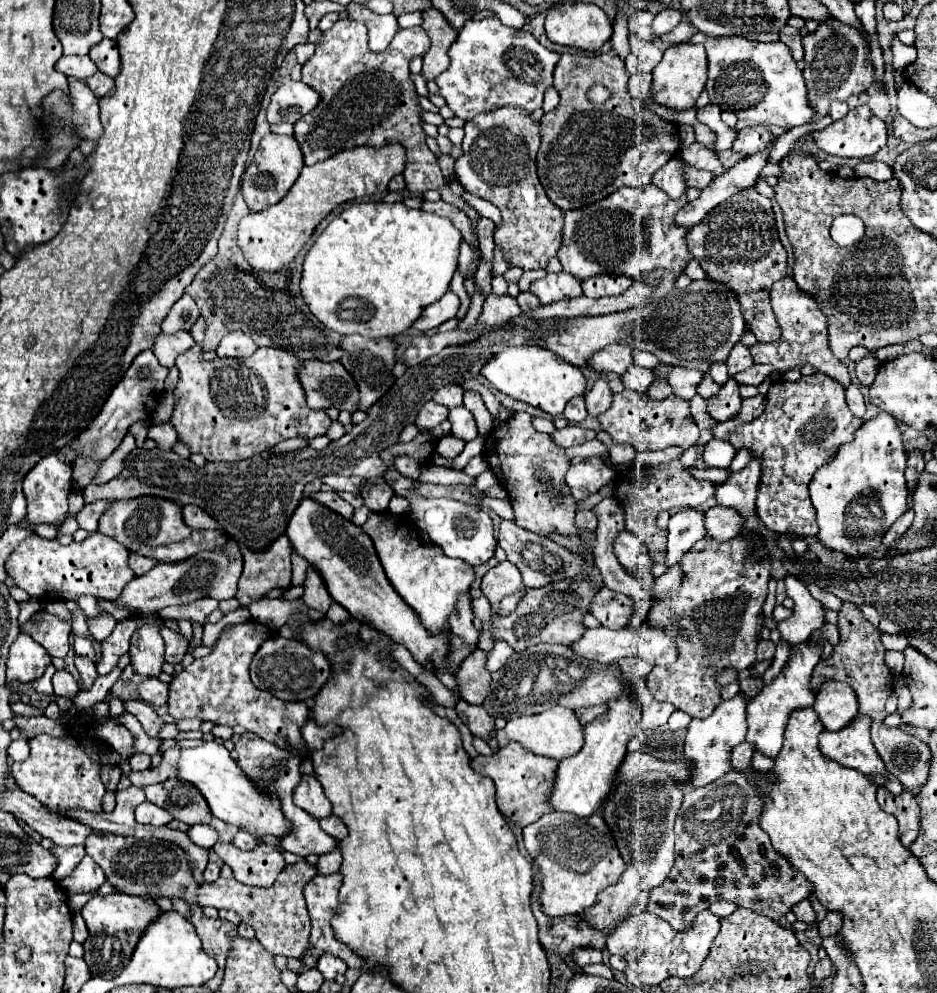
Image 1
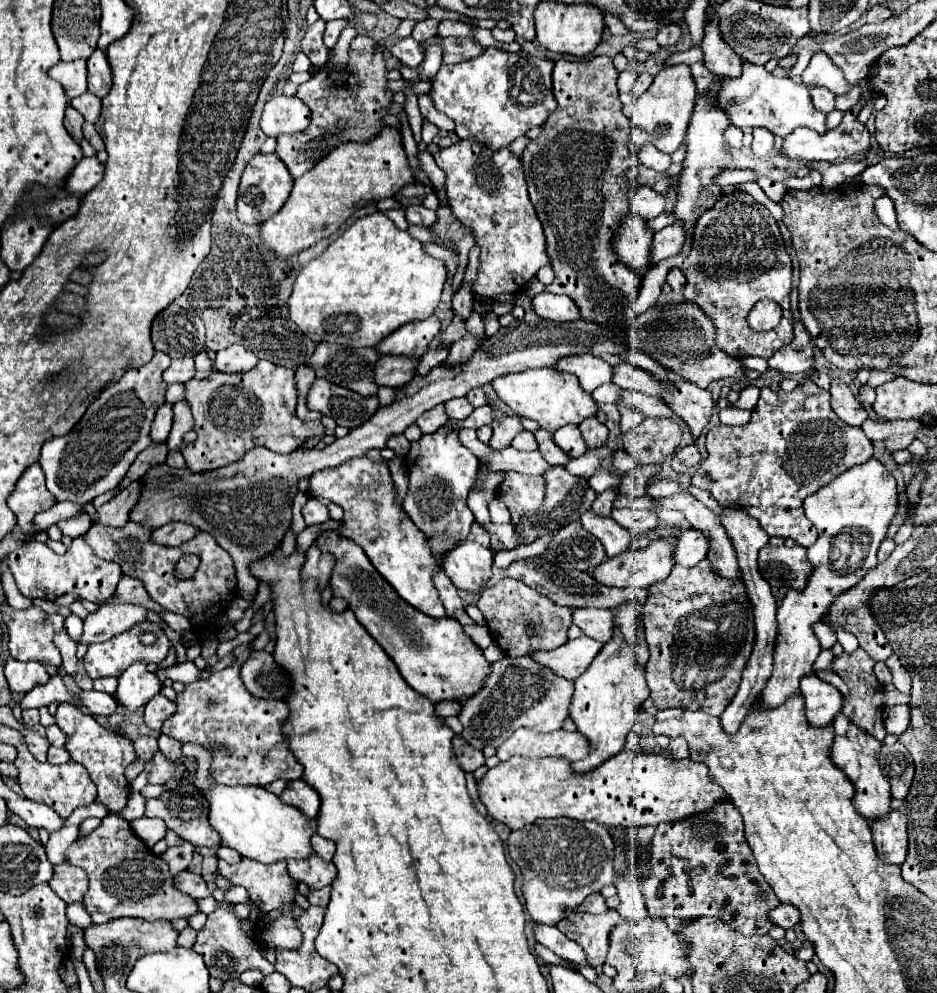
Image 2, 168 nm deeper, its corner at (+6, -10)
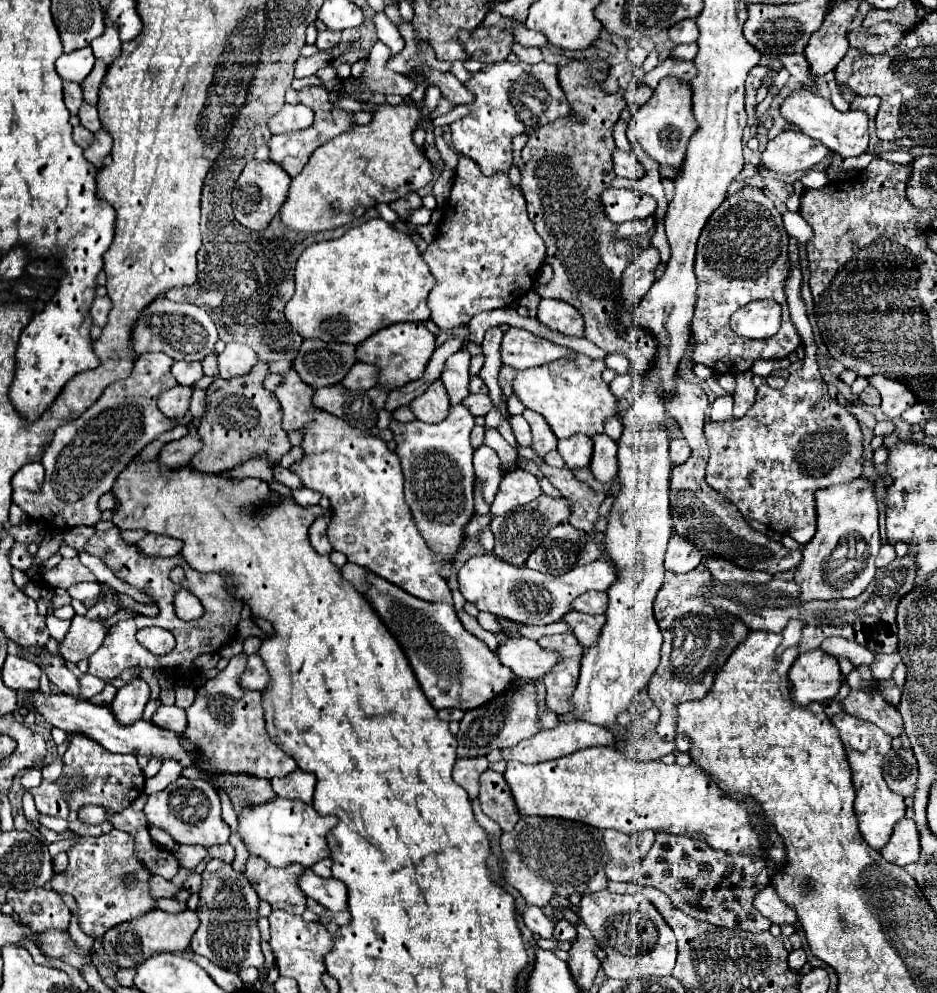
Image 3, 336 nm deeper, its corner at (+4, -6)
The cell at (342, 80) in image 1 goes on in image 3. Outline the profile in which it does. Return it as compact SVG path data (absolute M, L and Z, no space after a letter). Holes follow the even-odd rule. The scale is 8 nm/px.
M306 86L302 90L298 90L298 100L306 106L310 106L314 110L314 122L310 128L306 130L298 130L298 132L290 132L290 134L278 134L278 136L272 136L268 140L268 146L270 146L270 160L274 160L276 164L280 164L292 178L298 176L308 158L312 156L312 152L322 146L326 140L350 130L356 122L354 122L354 114L352 112L346 112L346 110L340 110L336 104L330 102L330 94L326 88L322 86Z

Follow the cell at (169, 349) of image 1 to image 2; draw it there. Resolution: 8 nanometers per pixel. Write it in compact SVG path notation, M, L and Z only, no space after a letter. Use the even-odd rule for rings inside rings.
M178 358L178 360L172 360L170 368L164 372L164 380L168 384L174 384L174 382L188 382L192 380L196 374L194 370L194 360L192 358Z

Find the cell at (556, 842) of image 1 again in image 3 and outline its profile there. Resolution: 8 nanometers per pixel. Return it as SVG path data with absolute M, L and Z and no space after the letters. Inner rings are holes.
M524 816L514 830L502 834L500 846L506 860L504 876L508 884L514 886L530 906L544 908L554 894L568 898L572 894L600 892L608 886L604 874L608 852L602 830L594 826L562 818Z

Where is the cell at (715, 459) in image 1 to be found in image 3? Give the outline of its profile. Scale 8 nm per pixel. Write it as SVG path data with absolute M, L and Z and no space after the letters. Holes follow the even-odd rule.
M672 440L670 442L670 460L674 464L684 464L690 458L690 446L686 444L686 440Z

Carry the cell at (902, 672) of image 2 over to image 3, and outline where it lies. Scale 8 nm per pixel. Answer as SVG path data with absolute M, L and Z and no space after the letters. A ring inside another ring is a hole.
M894 652L894 654L876 654L876 660L872 662L872 674L876 680L888 680L896 668L896 664L900 662L900 654Z

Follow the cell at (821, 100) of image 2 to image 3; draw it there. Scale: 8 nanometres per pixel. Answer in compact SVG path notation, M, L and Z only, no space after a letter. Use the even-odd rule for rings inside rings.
M792 54L792 56L780 56L784 68L802 84L808 86L808 78L812 78L812 74L808 74L808 60L802 54Z

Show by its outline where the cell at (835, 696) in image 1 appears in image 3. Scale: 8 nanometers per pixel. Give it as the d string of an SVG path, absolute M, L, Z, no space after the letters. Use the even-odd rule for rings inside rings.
M810 650L796 658L790 668L792 700L800 706L832 700L840 690L838 660L822 650Z

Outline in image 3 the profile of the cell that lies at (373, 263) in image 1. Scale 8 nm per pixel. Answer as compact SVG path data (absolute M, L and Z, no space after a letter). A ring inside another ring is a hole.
M372 218L356 228L350 228L336 240L326 240L308 246L296 262L296 294L286 304L286 318L302 334L302 338L320 338L324 342L360 344L380 328L398 322L426 322L430 310L426 298L436 280L428 264L422 260L418 246L410 236L396 230L382 218Z

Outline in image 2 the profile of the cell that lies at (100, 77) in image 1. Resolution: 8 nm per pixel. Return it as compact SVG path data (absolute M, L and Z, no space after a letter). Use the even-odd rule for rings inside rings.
M86 92L86 94L78 96L78 98L74 98L74 100L72 100L72 106L74 106L82 116L84 116L84 120L86 120L86 122L96 124L98 116L100 116L102 100L100 100L100 98L94 98L94 94Z

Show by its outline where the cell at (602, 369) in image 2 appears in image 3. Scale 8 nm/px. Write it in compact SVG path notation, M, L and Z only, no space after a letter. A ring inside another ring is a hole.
M510 328L504 334L500 352L502 352L502 362L516 370L536 368L562 358L564 360L578 358L578 352L566 346L558 346L550 340L538 338L532 332L526 332L522 328Z

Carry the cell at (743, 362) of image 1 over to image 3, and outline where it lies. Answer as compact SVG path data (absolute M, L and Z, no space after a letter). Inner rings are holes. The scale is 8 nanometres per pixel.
M760 360L760 362L756 362L756 366L752 366L752 374L766 378L766 376L770 376L770 372L774 372L774 370L778 370L778 368L780 368L780 362Z

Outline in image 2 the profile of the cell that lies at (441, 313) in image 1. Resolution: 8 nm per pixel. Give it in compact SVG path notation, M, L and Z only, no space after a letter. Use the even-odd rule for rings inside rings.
M430 316L426 320L408 322L406 326L400 326L390 336L384 338L384 342L376 344L376 350L384 354L400 354L408 358L420 358L426 352L426 346L432 342L432 338L440 332L440 320L436 316Z

